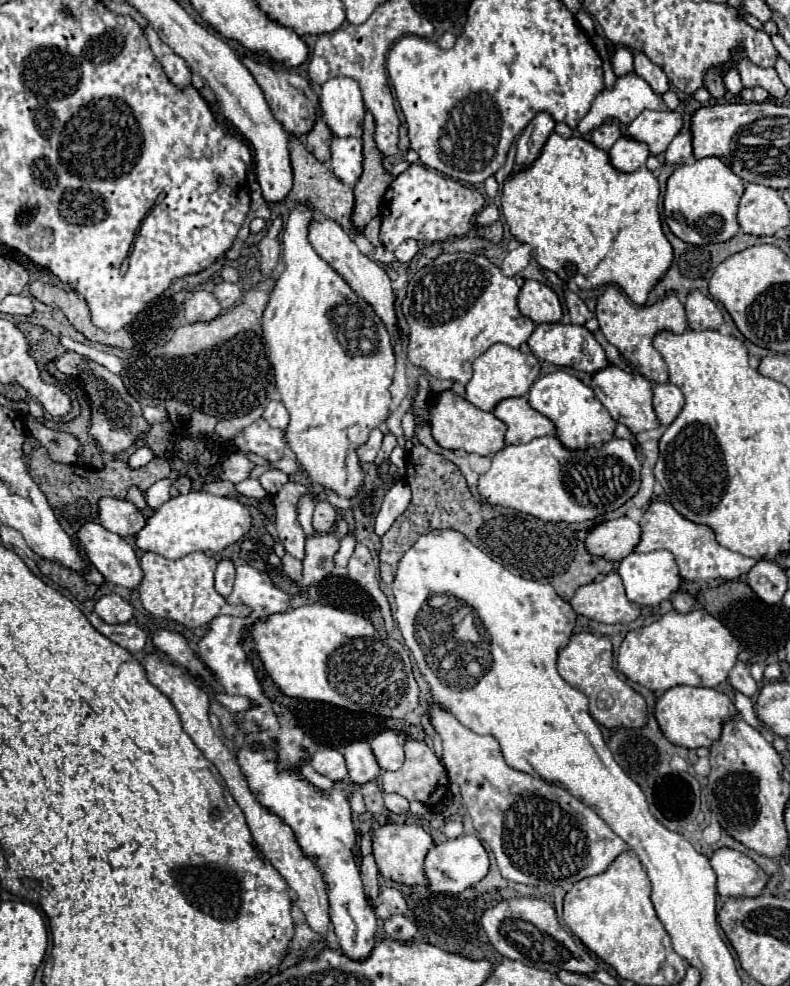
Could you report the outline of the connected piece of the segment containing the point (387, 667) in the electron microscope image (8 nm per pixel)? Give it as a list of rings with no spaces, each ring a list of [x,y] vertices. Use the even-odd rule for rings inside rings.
[[[302,605],[286,613],[272,613],[266,621],[252,623],[248,631],[256,643],[256,653],[264,671],[288,697],[326,701],[350,711],[366,711],[396,719],[418,707],[418,685],[412,675],[412,663],[406,647],[396,639],[382,639],[374,625],[356,613],[330,605]]]

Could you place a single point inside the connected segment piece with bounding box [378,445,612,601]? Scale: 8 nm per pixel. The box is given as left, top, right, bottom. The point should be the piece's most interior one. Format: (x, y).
(537, 550)

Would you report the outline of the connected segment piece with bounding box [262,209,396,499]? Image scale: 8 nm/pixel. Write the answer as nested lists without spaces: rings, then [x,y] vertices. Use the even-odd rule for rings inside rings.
[[[294,209],[282,233],[286,269],[276,281],[268,307],[262,317],[264,339],[274,367],[274,381],[280,401],[290,413],[290,423],[284,437],[300,467],[308,473],[312,487],[334,491],[338,497],[352,499],[362,491],[364,471],[356,449],[368,441],[372,429],[388,419],[390,383],[394,377],[394,351],[390,335],[372,305],[362,301],[350,285],[322,261],[308,243],[308,225],[314,219],[312,211]]]

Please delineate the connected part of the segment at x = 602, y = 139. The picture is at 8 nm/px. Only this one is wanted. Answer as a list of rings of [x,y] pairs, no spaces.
[[[604,123],[592,131],[590,143],[602,151],[610,151],[610,147],[618,141],[618,137],[622,137],[622,127],[616,123]]]

